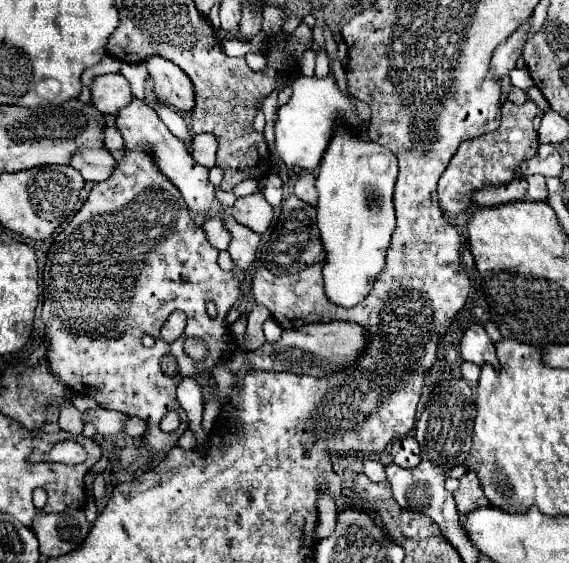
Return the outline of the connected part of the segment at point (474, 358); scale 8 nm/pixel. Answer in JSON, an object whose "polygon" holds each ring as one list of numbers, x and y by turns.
{"polygon":[[474,322,464,330,464,336,460,340,460,354,464,360,474,364,494,364,498,368,498,358,494,352,494,344,488,338,482,324]]}

